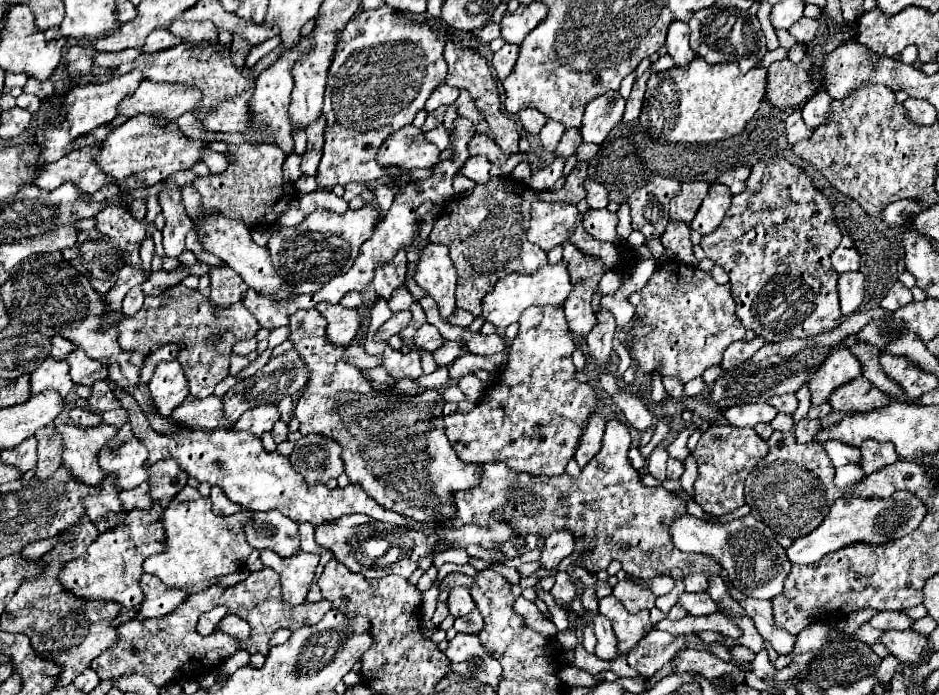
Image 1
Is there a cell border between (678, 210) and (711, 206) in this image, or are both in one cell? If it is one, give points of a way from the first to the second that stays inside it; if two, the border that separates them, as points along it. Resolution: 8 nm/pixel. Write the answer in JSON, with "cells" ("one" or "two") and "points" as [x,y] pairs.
{"cells":"two","points":[[690,226],[692,219],[698,213],[704,197],[708,194],[710,184]]}

